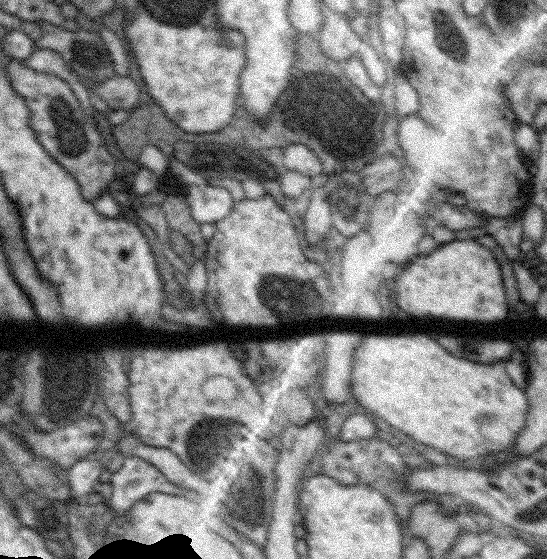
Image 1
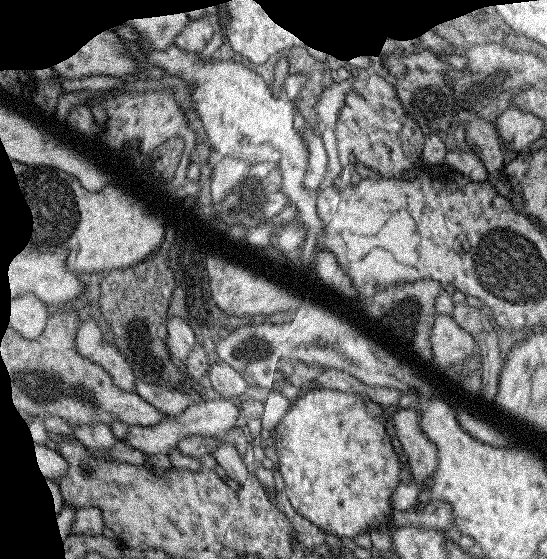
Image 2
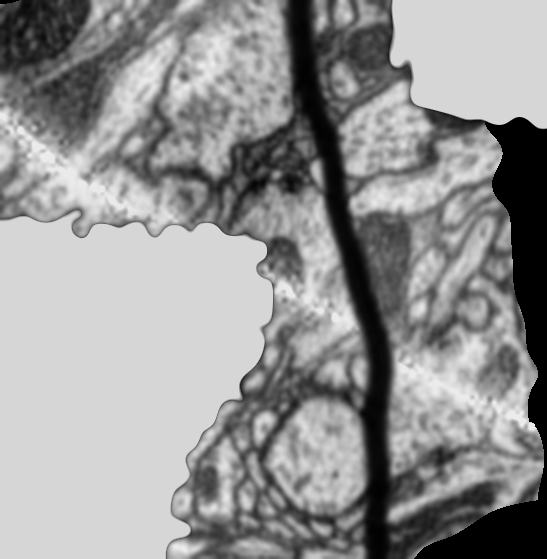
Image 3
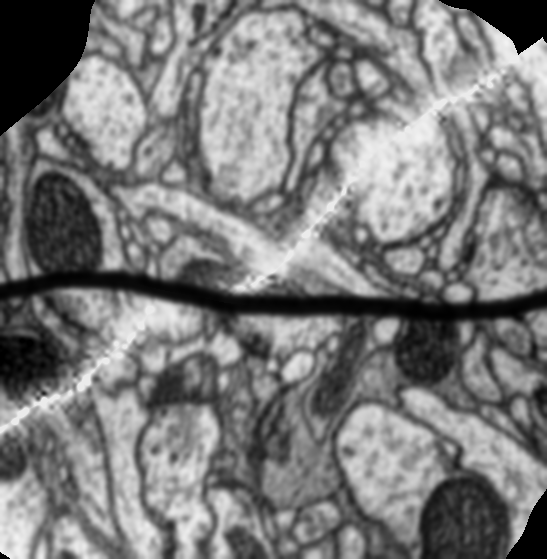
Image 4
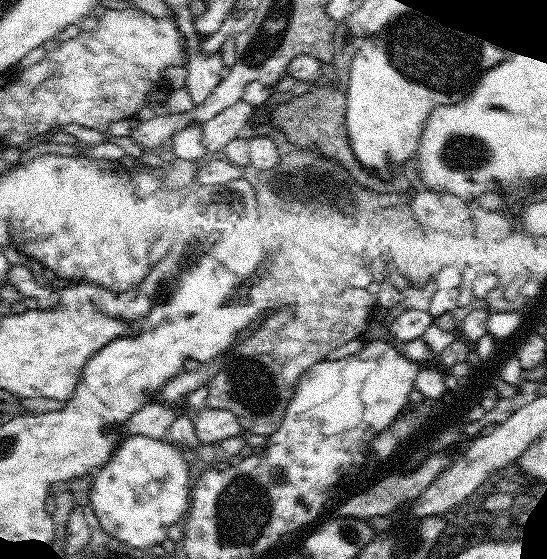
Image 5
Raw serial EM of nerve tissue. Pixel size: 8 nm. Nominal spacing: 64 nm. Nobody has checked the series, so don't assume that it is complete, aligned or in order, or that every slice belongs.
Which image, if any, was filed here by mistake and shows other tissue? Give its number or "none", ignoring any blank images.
none

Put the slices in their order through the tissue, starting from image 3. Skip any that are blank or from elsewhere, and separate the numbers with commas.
3, 1, 4, 2, 5

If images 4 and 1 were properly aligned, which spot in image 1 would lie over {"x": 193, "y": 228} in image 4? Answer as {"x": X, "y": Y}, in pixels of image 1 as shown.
{"x": 321, "y": 381}

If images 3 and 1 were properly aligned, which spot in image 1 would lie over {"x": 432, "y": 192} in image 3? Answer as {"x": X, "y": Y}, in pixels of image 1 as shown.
{"x": 281, "y": 45}

